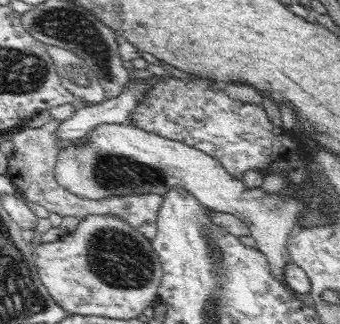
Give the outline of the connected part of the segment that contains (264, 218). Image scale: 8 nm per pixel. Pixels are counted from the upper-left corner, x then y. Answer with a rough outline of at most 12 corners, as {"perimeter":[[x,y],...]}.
{"perimeter":[[132,124],[59,153],[57,182],[99,200],[179,187],[233,215],[285,284],[299,198],[247,190],[216,159]]}

